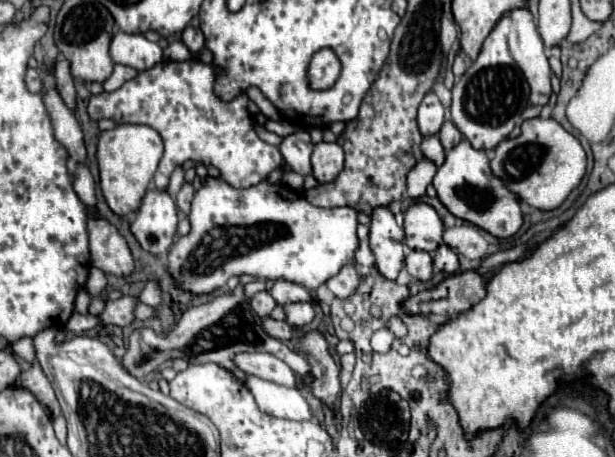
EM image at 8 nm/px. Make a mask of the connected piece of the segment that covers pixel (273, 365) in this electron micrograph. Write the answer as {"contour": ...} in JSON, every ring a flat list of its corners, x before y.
{"contour":[[241,353,235,357,235,363,247,375,257,375,265,381,273,381,285,387,293,387,297,383,293,369,269,353]]}

